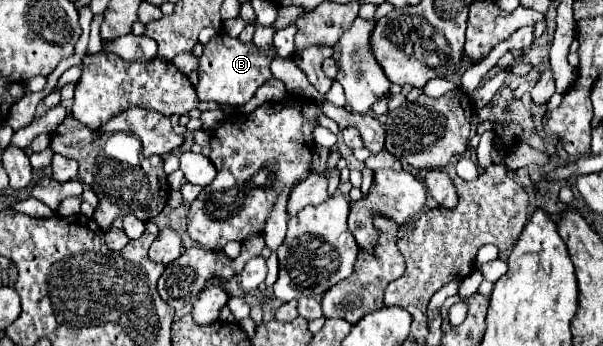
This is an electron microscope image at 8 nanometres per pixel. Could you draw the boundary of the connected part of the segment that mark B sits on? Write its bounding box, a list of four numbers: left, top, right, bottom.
[197,30,275,106]

